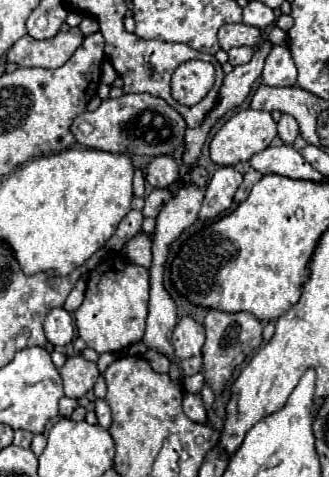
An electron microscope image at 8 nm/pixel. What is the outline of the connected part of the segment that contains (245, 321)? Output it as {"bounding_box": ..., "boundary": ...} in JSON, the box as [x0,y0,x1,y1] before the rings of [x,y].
{"bounding_box":[203,310,263,394],"boundary":[[[209,310],[203,326],[207,332],[207,340],[203,346],[203,374],[205,374],[205,380],[213,386],[215,394],[221,394],[221,390],[223,390],[225,382],[231,378],[233,370],[261,344],[263,322],[259,318],[255,318],[251,312]]]}

